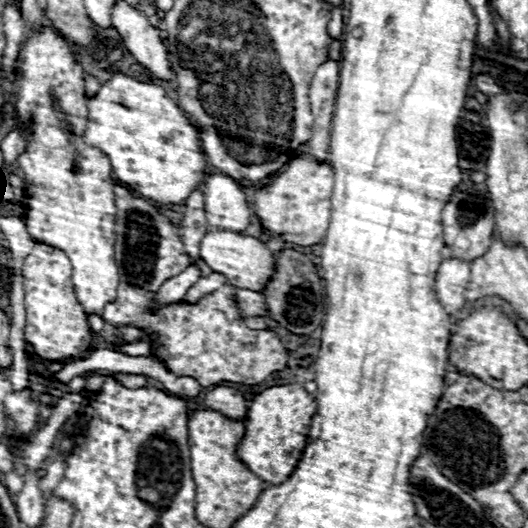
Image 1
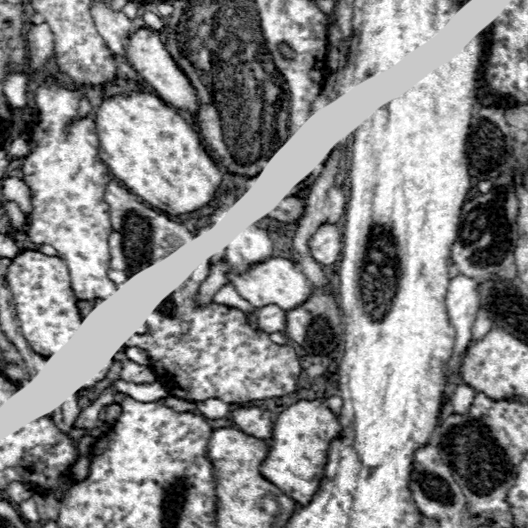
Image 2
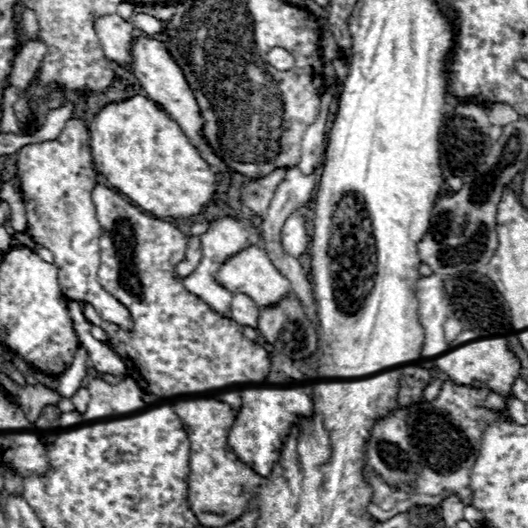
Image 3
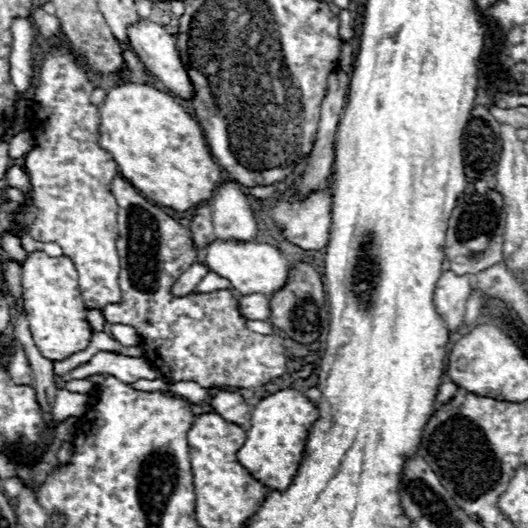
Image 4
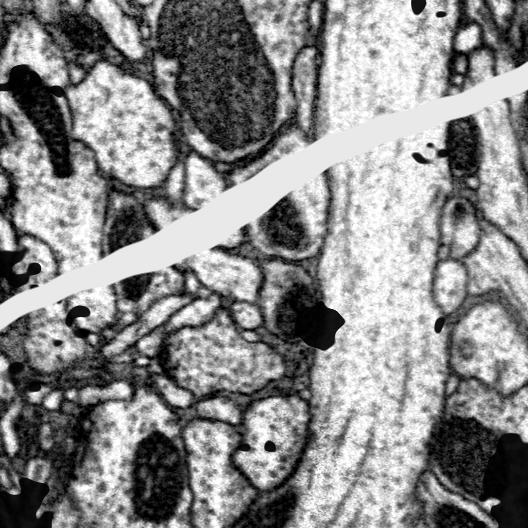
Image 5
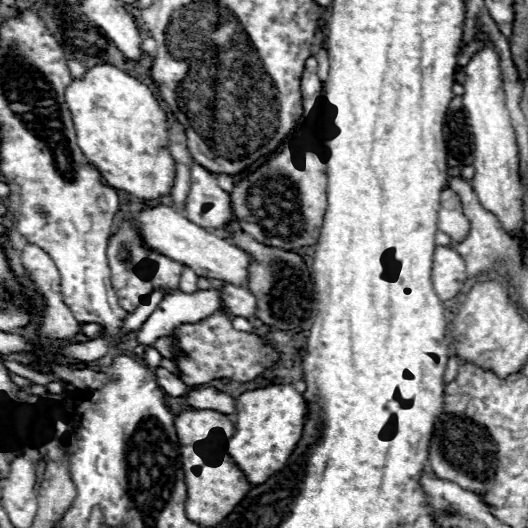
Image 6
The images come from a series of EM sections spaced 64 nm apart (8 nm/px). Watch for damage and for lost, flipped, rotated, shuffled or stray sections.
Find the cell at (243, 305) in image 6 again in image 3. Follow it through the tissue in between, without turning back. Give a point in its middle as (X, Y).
(243, 311)

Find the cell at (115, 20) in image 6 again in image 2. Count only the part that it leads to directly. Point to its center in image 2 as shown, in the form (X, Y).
(145, 52)

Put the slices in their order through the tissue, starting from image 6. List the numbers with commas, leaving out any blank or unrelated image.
6, 5, 1, 4, 2, 3

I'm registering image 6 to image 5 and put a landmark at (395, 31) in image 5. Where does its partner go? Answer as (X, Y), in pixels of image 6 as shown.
(401, 45)

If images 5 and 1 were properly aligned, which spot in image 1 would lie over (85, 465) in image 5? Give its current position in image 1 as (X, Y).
(84, 445)

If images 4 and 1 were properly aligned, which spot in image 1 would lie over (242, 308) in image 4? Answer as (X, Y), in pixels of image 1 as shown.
(240, 304)

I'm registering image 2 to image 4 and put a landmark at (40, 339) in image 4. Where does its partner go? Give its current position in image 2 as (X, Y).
(31, 333)

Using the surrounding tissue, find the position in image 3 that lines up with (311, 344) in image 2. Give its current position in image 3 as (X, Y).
(281, 339)

